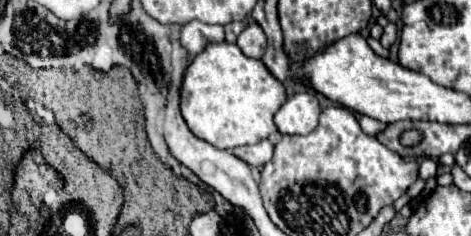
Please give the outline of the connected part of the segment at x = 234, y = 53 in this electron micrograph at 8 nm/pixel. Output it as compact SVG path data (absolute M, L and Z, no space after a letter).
M219 42L197 54L185 72L181 88L181 114L189 130L215 148L237 148L255 144L277 132L273 116L285 102L285 86L267 66L249 58L237 44Z

